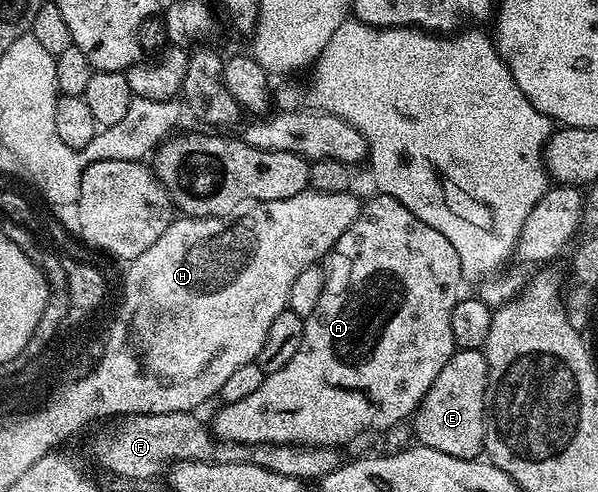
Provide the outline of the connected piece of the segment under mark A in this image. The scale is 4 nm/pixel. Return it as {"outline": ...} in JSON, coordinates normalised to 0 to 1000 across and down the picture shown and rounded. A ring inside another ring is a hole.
{"outline":[[[629,396],[624,409],[610,407],[602,419],[602,443],[580,470],[569,480],[565,494],[559,494],[555,512],[545,524],[545,561],[542,565],[542,589],[538,608],[532,608],[532,624],[515,644],[508,646],[508,679],[505,681],[505,705],[492,720],[492,730],[472,746],[472,754],[458,754],[443,764],[438,787],[421,797],[413,811],[398,811],[398,819],[383,823],[370,821],[361,839],[361,864],[358,880],[378,900],[396,904],[518,904],[523,909],[550,909],[548,904],[575,904],[580,896],[594,892],[600,880],[614,872],[649,872],[667,856],[676,856],[691,846],[702,827],[702,815],[719,795],[719,778],[732,770],[732,754],[746,746],[758,717],[763,715],[759,679],[753,675],[753,638],[759,624],[778,602],[776,589],[779,565],[773,551],[773,535],[766,526],[766,510],[746,478],[726,470],[706,445],[699,445],[684,425],[672,421],[666,404]]]}

